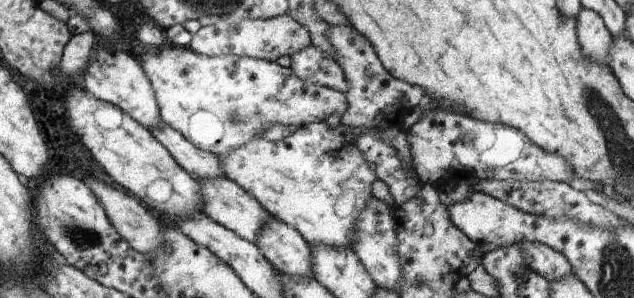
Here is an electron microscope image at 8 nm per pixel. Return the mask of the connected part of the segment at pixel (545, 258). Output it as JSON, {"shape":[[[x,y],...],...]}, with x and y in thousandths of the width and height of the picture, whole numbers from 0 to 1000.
{"shape":[[[822,809],[817,822],[828,856],[831,899],[858,926],[866,946],[886,936],[893,919],[902,916],[893,856],[869,836],[868,826],[847,809]]]}

